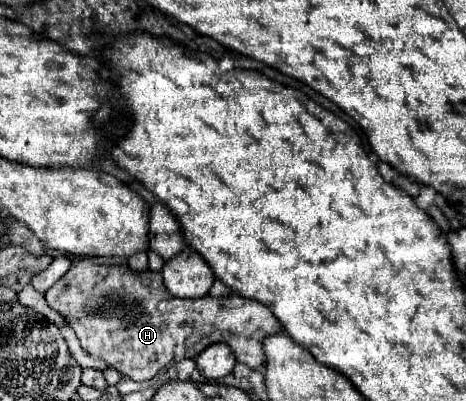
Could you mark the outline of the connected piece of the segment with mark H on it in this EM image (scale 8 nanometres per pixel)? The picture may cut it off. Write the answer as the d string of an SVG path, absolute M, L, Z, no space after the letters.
M87 259L73 263L73 267L61 277L47 293L45 299L49 307L63 315L67 325L77 333L81 347L95 359L103 359L109 367L115 367L121 375L133 381L153 379L163 367L177 363L181 359L197 359L199 353L211 343L225 343L239 363L257 369L265 363L261 341L263 337L277 333L281 329L279 321L269 313L269 309L257 301L245 299L237 293L227 297L199 297L199 299L179 299L167 293L159 273L153 271L131 271L125 265L95 265Z

